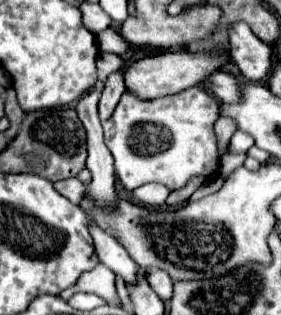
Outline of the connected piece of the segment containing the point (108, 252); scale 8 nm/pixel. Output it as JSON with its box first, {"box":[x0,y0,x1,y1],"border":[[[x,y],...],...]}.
{"box":[88,219,138,283],"border":[[[88,219],[88,229],[90,229],[90,235],[94,239],[94,249],[96,249],[100,263],[110,267],[116,275],[122,275],[124,281],[134,283],[134,273],[138,271],[138,265],[130,259],[126,249],[110,233],[100,229],[90,219]]]}

